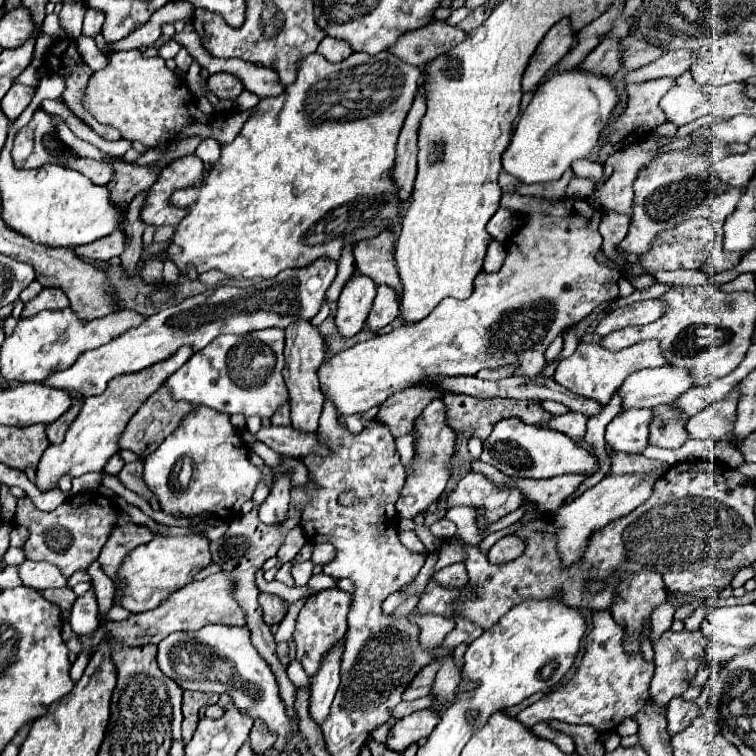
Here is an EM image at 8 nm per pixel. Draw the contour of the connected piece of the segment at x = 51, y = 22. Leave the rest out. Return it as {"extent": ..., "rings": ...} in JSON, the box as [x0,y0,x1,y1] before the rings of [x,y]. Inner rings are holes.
{"extent":[42,13,66,39],"rings":[[[50,13],[49,15],[46,15],[46,19],[44,19],[44,25],[42,25],[42,31],[44,31],[44,33],[48,33],[52,39],[66,37],[64,29],[62,29],[62,27],[60,27],[60,23],[58,23],[58,15],[56,15],[56,13]]]}

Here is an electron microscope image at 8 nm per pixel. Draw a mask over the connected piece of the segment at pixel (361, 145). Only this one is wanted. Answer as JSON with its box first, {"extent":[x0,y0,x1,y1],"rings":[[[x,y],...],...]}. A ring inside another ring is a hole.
{"extent":[164,51,420,279],"rings":[[[382,51],[378,55],[368,55],[368,53],[352,53],[348,59],[340,61],[340,63],[328,63],[322,55],[314,53],[308,55],[298,69],[298,79],[286,87],[286,95],[278,95],[278,97],[268,97],[268,99],[260,99],[258,103],[258,111],[256,115],[252,115],[242,131],[236,135],[236,139],[228,145],[222,145],[222,155],[220,159],[212,165],[212,169],[204,175],[204,179],[198,185],[192,187],[184,187],[180,191],[176,191],[170,197],[170,205],[174,207],[182,207],[188,209],[186,217],[180,221],[180,225],[176,227],[170,245],[178,245],[182,251],[172,255],[168,253],[168,247],[164,249],[166,259],[170,259],[180,273],[188,271],[188,265],[192,265],[196,269],[198,275],[210,271],[210,269],[218,269],[222,273],[226,273],[228,277],[244,277],[244,279],[254,279],[254,277],[262,277],[262,279],[270,279],[276,277],[280,271],[288,269],[288,267],[304,267],[306,263],[314,263],[316,259],[328,255],[332,259],[340,259],[342,247],[352,241],[360,241],[360,239],[368,239],[372,235],[378,235],[380,231],[384,231],[384,223],[388,219],[392,219],[392,215],[396,215],[396,189],[390,183],[390,169],[396,157],[396,141],[402,129],[402,123],[412,107],[412,101],[416,97],[418,91],[418,79],[420,79],[420,69],[414,65],[408,65],[400,59],[396,59],[394,55],[388,55],[388,51]]]}

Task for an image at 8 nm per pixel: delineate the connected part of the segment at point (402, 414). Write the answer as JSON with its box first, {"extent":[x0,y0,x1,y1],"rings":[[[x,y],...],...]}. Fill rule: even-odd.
{"extent":[374,387,440,437],"rings":[[[406,387],[390,395],[382,405],[378,415],[374,417],[378,423],[388,425],[394,437],[412,433],[412,419],[420,415],[420,411],[434,399],[440,397],[440,391],[428,391],[428,387]]]}

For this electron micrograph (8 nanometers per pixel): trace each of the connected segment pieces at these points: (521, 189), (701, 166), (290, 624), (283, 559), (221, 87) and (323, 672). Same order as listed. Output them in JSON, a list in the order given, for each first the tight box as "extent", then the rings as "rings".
[{"extent":[516,168,573,197],"rings":[[[569,168],[566,173],[562,175],[560,181],[553,181],[544,184],[519,184],[516,187],[516,192],[522,196],[528,197],[564,197],[566,185],[572,177],[573,171]]]},{"extent":[620,141,744,255],"rings":[[[714,141],[712,151],[706,155],[696,155],[696,147],[682,149],[682,151],[668,151],[656,157],[654,161],[646,163],[634,181],[634,213],[630,221],[630,231],[626,239],[620,243],[624,251],[632,255],[642,255],[650,249],[652,239],[664,231],[680,225],[688,217],[706,217],[710,219],[716,229],[724,225],[724,219],[736,209],[740,195],[744,193],[742,187],[728,187],[708,175],[708,167],[716,159],[726,157],[726,143]]]},{"extent":[274,597,307,643],"rings":[[[304,597],[290,607],[288,615],[284,617],[284,621],[278,625],[278,631],[274,633],[276,643],[280,643],[280,641],[288,641],[288,639],[292,637],[292,633],[294,633],[294,619],[296,619],[296,613],[298,613],[300,607],[303,607],[306,599],[307,597]]]},{"extent":[264,525,307,582],"rings":[[[298,525],[293,528],[286,536],[282,546],[277,552],[277,565],[264,573],[264,579],[267,582],[274,580],[276,572],[282,565],[287,563],[289,560],[292,560],[300,549],[307,543],[306,534],[303,528]]]},{"extent":[208,73,244,99],"rings":[[[216,73],[216,75],[208,77],[208,89],[218,99],[236,99],[244,91],[244,85],[242,85],[242,81],[236,75]]]},{"extent":[312,637,346,725],"rings":[[[346,637],[334,643],[328,655],[324,655],[320,669],[312,677],[312,719],[316,719],[318,725],[328,717],[332,699],[340,685],[340,661],[344,653],[344,639]]]}]

